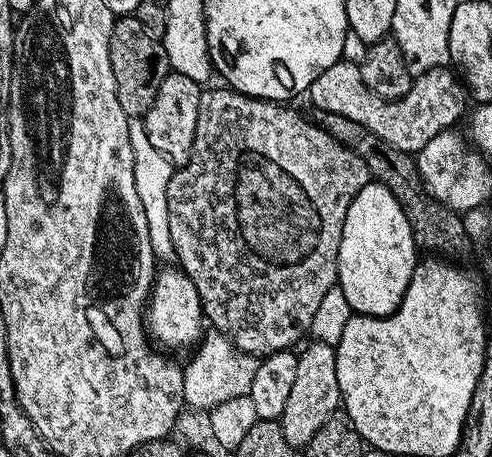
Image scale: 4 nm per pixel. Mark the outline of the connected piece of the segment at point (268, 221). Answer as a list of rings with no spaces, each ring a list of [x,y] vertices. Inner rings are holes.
[[[220,86],[220,88],[208,87],[201,94],[201,106],[197,106],[197,134],[193,138],[193,154],[189,158],[189,162],[185,165],[176,167],[171,174],[169,182],[169,234],[173,238],[173,246],[175,247],[174,259],[177,261],[181,271],[191,279],[193,286],[197,286],[197,294],[203,303],[203,315],[209,321],[212,329],[218,330],[225,336],[230,336],[232,344],[240,348],[242,352],[249,352],[256,358],[264,358],[273,352],[279,352],[283,349],[294,349],[295,343],[304,335],[305,337],[311,331],[311,323],[317,314],[317,306],[321,306],[321,298],[325,298],[325,294],[329,294],[331,288],[336,287],[339,278],[339,247],[341,246],[341,230],[345,226],[345,214],[349,214],[349,206],[353,202],[353,198],[357,198],[357,194],[366,184],[372,183],[371,171],[369,166],[365,166],[365,162],[351,148],[341,146],[341,142],[337,142],[337,138],[333,138],[333,134],[329,134],[314,119],[306,120],[299,112],[294,112],[291,106],[283,102],[273,100],[259,100],[256,96],[246,96],[244,92],[237,92],[234,88]]]

